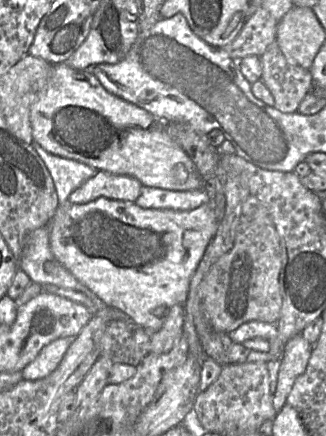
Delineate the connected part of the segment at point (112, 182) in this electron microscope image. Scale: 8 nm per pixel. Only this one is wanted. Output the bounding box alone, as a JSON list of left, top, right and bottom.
[68,170,142,204]

